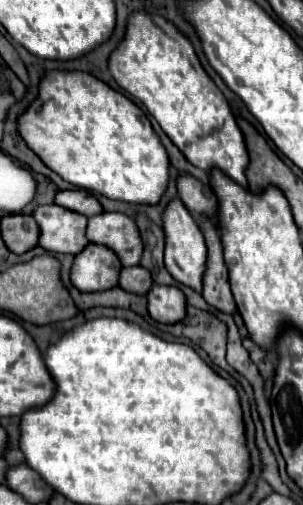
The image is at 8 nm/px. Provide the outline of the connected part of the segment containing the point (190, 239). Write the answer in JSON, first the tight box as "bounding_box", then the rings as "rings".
{"bounding_box":[164,201,206,293],"rings":[[[172,201],[164,211],[164,233],[166,233],[166,249],[164,249],[164,263],[168,273],[182,285],[194,289],[196,293],[202,293],[204,285],[204,273],[206,273],[206,241],[204,235],[194,221],[194,217],[188,213],[188,209],[182,205],[182,201]]]}

